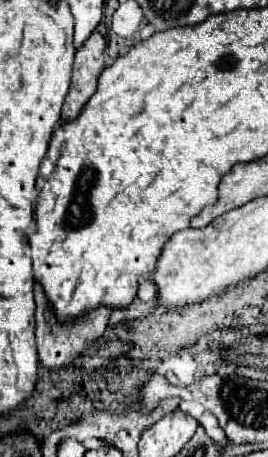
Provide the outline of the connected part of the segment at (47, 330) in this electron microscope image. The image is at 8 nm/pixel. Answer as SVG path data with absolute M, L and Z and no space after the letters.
M35 284L35 304L37 304L35 338L37 338L39 360L45 368L51 368L51 370L61 368L65 364L71 364L75 360L75 356L85 352L89 342L95 342L99 336L103 336L107 322L109 322L109 316L111 316L109 308L97 308L97 312L89 312L89 316L85 316L85 320L77 320L77 324L59 322L57 316L53 316L53 306L49 304L49 300L45 300L45 292L43 292L41 284Z

